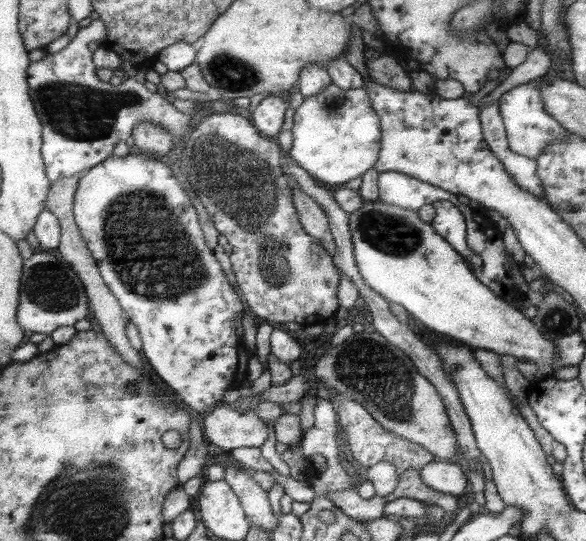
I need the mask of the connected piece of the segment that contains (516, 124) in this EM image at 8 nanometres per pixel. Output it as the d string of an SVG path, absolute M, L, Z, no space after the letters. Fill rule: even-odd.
M539 80L535 82L527 82L523 86L517 86L509 92L505 92L499 98L499 106L501 106L501 118L507 130L507 142L509 148L513 152L517 152L519 156L527 156L527 158L537 158L545 146L549 146L553 140L559 140L563 136L567 136L569 132L545 110L543 102L541 102L541 94L539 94Z

